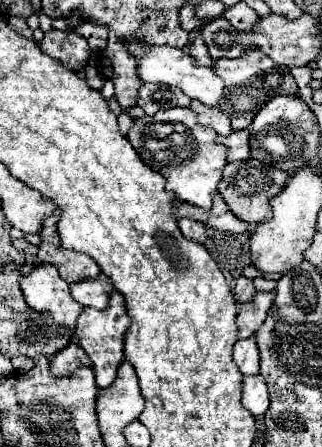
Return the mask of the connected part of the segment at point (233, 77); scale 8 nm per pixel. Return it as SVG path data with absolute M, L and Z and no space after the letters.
M195 39L189 45L189 55L197 61L197 65L211 67L225 81L225 97L223 97L223 101L219 101L219 109L223 109L223 113L229 115L233 129L247 129L251 125L255 113L259 113L259 109L271 97L277 97L277 95L295 95L297 93L297 83L295 83L293 75L283 73L283 71L289 71L289 69L283 67L283 65L275 65L275 61L271 61L259 49L249 51L249 53L241 55L239 59L211 61L209 55L207 55L207 51L205 51L203 41Z

